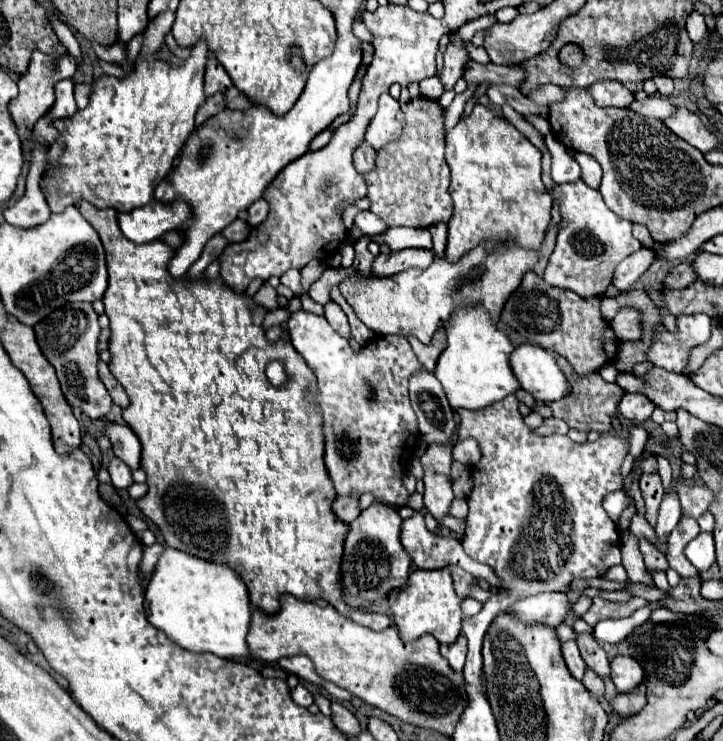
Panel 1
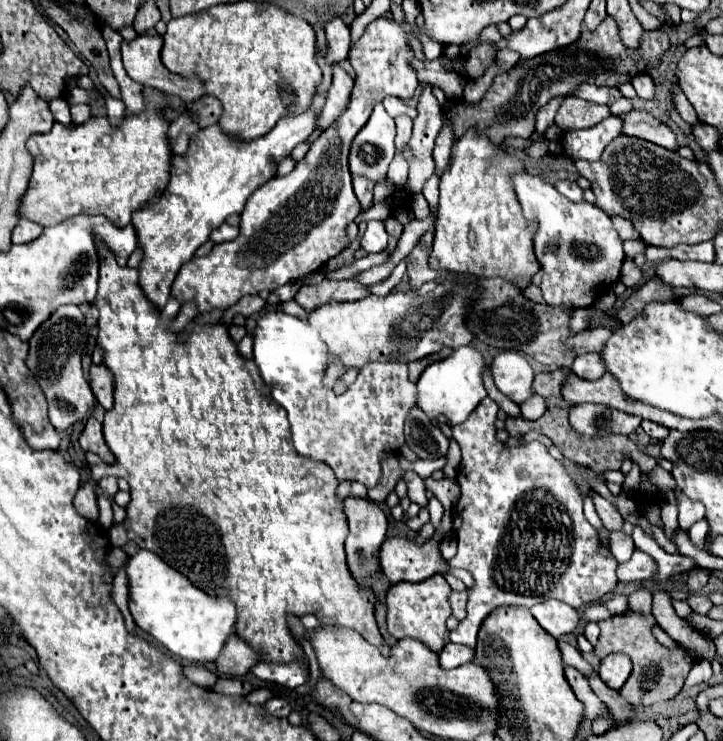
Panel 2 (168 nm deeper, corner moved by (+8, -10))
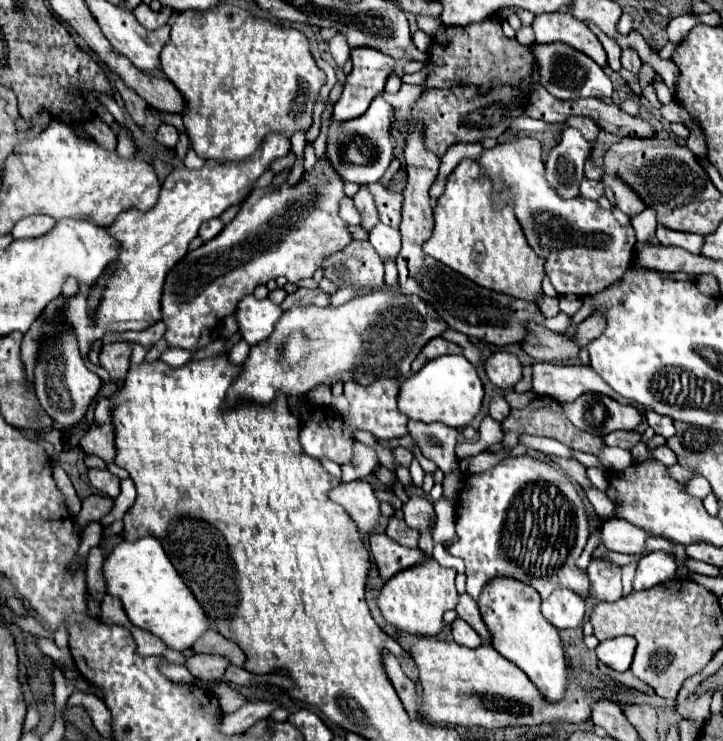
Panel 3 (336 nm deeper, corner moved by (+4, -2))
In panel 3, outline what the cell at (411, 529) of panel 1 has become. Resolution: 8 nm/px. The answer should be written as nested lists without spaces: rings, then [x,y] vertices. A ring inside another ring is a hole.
[[[371,534],[369,550],[371,550],[371,556],[373,556],[377,568],[379,568],[379,576],[383,580],[389,580],[397,572],[411,568],[427,558],[421,550],[405,548],[405,546],[397,544],[395,540],[391,540],[387,534]]]

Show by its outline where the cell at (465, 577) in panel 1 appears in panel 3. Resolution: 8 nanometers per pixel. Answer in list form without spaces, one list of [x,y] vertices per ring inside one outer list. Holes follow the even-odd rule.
[[[467,592],[459,596],[459,604],[457,604],[455,612],[457,612],[463,620],[467,620],[467,622],[471,624],[471,628],[481,636],[481,640],[483,640],[485,644],[487,644],[487,642],[491,642],[491,634],[489,634],[489,630],[487,630],[485,622],[481,620],[481,614],[479,614],[477,602],[475,602]]]

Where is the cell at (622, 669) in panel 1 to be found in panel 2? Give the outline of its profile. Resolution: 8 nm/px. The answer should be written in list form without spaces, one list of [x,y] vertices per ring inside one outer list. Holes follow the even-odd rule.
[[[609,654],[601,660],[599,676],[609,688],[619,690],[631,676],[631,660],[625,654]]]

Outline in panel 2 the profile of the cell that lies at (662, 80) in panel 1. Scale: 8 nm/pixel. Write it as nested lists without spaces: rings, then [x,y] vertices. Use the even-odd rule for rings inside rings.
[[[647,74],[635,76],[631,80],[631,84],[633,84],[635,92],[639,94],[639,98],[643,98],[643,100],[653,100],[655,98],[655,84],[653,84],[653,80]]]

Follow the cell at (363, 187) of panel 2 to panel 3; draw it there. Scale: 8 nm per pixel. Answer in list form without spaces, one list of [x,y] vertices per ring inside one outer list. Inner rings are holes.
[[[365,186],[359,188],[359,192],[355,194],[353,200],[355,200],[355,208],[361,214],[361,226],[369,232],[379,222],[377,208],[375,208],[375,200],[373,200],[373,196],[369,194],[369,190]]]

